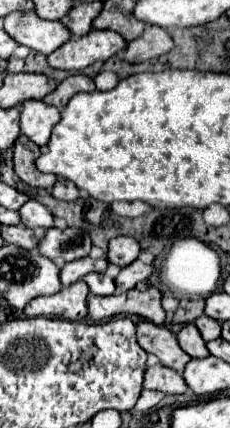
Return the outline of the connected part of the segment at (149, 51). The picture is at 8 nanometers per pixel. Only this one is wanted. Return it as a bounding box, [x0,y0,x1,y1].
[123,26,173,64]

